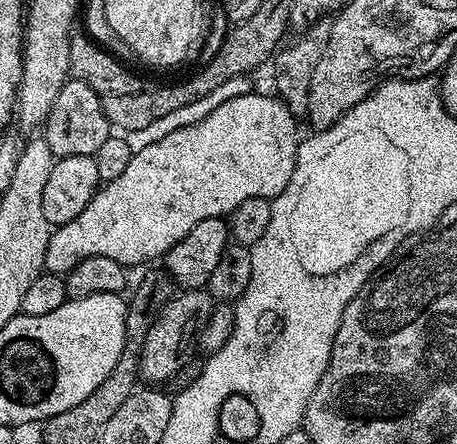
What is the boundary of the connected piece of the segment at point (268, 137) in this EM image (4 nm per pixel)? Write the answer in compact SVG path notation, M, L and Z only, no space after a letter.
M252 93L233 97L233 101L225 101L225 105L217 105L217 109L213 109L213 113L209 113L201 121L173 129L173 133L169 133L169 137L161 137L161 141L157 141L153 145L145 145L145 149L134 152L129 165L121 173L121 177L117 177L112 183L100 186L89 201L89 205L85 205L85 209L81 209L81 213L76 219L63 223L52 230L49 237L49 249L45 249L46 270L53 275L66 276L67 272L72 271L85 257L113 257L113 261L131 269L134 268L134 263L147 263L150 259L157 258L158 255L159 258L166 256L167 251L173 249L173 245L177 245L177 241L181 241L181 237L185 237L185 233L189 233L189 229L193 229L193 225L198 225L200 221L230 216L231 211L237 209L237 205L241 205L241 201L249 201L249 197L272 200L276 195L281 194L285 185L289 185L289 181L293 177L301 134L299 135L298 129L295 128L296 116L291 114L282 99L271 93L270 95L259 94Z

